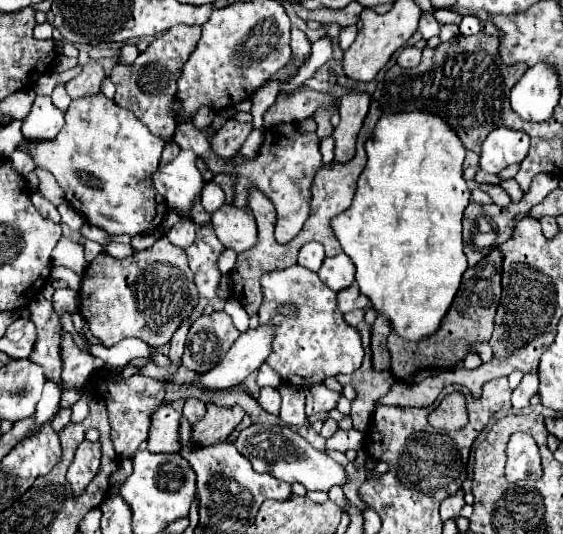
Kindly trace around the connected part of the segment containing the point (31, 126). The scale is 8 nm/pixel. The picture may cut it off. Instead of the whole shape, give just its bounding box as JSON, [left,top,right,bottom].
[23,96,65,140]

